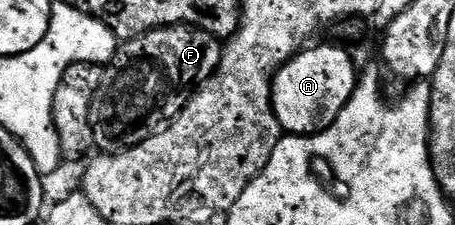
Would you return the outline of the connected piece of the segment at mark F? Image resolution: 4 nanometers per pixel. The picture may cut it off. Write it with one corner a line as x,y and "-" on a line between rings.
163,26
127,39
104,66
102,84
90,104
95,149
119,154
129,146
145,142
150,128
157,125
156,118
177,118
189,96
215,74
221,53
221,39
195,26

